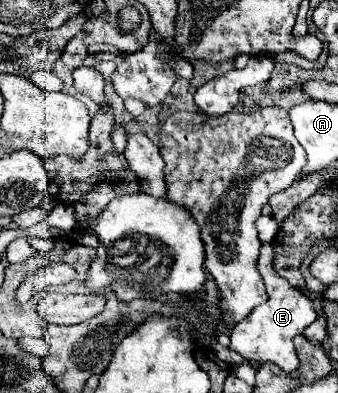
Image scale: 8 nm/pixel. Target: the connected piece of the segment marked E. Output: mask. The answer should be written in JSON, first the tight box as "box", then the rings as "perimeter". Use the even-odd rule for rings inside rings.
{"box":[229,243,317,375],"perimeter":[[[263,243],[257,269],[265,281],[269,301],[255,307],[249,317],[245,317],[243,321],[233,325],[233,329],[229,333],[229,337],[231,337],[229,349],[237,351],[243,359],[257,361],[259,365],[273,363],[281,371],[293,375],[297,371],[297,365],[299,365],[299,359],[297,359],[297,353],[293,347],[293,337],[303,333],[303,329],[317,319],[313,301],[305,293],[301,293],[299,289],[291,287],[283,277],[279,277],[275,273],[275,269],[273,269],[273,245],[271,243]]]}

